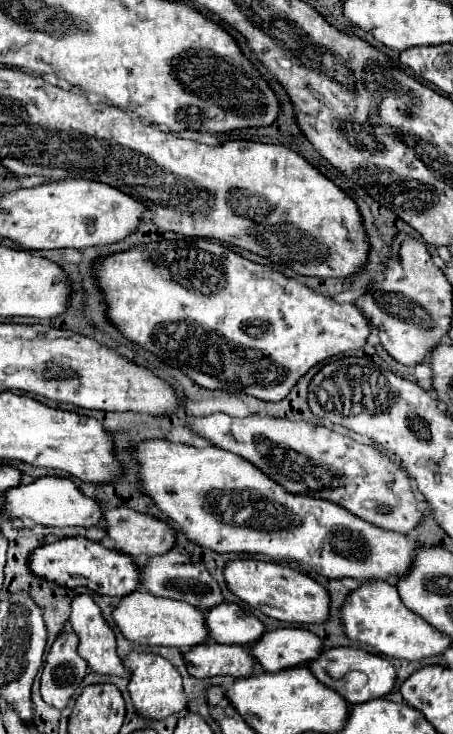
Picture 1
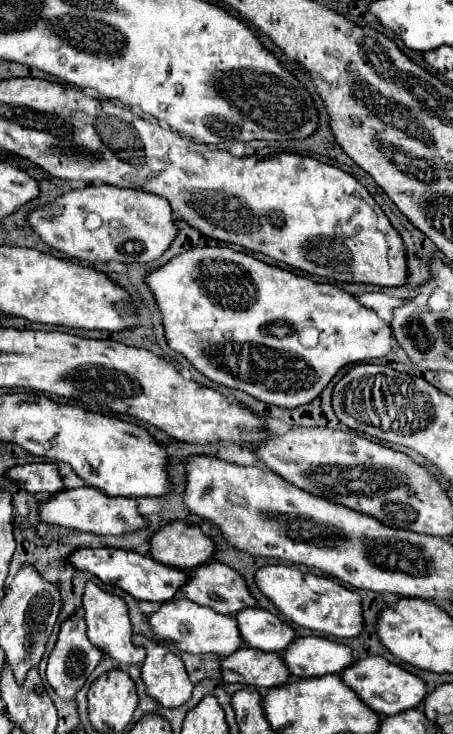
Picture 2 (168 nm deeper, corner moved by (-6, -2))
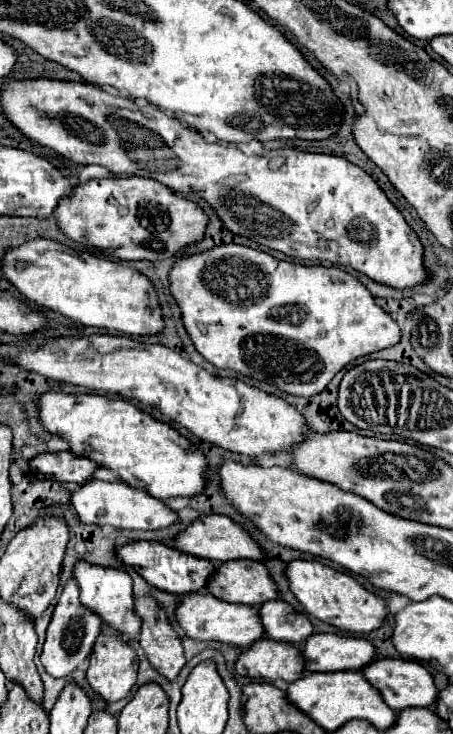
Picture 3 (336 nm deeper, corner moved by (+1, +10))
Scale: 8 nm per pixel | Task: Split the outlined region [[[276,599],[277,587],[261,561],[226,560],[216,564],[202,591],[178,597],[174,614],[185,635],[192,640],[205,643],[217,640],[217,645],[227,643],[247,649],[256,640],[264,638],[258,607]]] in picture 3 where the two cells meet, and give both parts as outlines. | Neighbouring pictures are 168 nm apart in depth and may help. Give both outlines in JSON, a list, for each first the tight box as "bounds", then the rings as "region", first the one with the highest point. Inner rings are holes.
[{"bounds":[203,558,278,607],"region":[[[247,558],[216,564],[203,591],[218,600],[255,607],[278,599],[268,568],[261,561]]]},{"bounds":[174,590,264,649],"region":[[[203,590],[178,597],[174,614],[185,635],[198,642],[214,643],[213,640],[217,640],[217,645],[227,643],[247,649],[256,640],[264,638],[258,607],[218,600]]]}]

